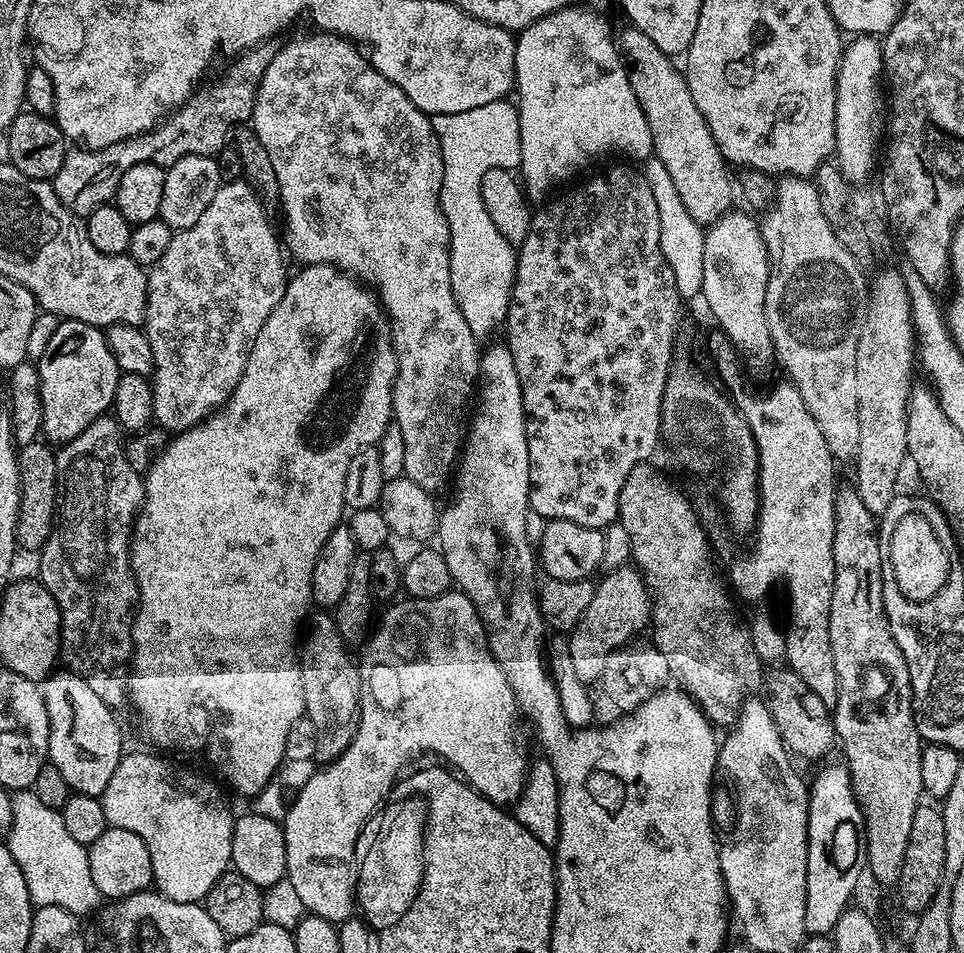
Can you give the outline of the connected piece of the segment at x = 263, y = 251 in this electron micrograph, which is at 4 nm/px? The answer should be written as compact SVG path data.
M237 178L221 183L214 202L206 206L202 218L198 218L194 226L173 231L166 254L162 254L147 273L148 293L142 327L148 335L150 354L154 354L150 377L154 420L157 425L169 428L169 433L185 432L223 406L238 386L242 370L246 370L258 330L262 330L266 318L274 314L274 306L282 302L290 272L284 269L285 253L268 220L269 213L264 211L247 180Z

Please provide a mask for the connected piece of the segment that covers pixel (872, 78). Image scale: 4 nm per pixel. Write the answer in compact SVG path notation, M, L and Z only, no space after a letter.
M853 35L843 45L840 54L840 69L836 75L836 147L834 160L840 172L849 182L864 180L872 172L876 160L876 147L882 144L880 107L886 100L880 97L881 77L884 71L884 49L875 36Z

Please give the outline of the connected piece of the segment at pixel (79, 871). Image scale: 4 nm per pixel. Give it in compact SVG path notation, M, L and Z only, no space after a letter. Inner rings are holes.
M16 790L11 793L12 824L6 833L6 843L14 862L18 862L18 870L22 870L22 878L26 878L28 893L36 908L46 906L62 906L77 914L84 914L87 908L92 908L102 900L98 886L94 886L94 878L90 878L90 862L88 848L79 844L75 838L70 838L66 831L66 822L62 822L57 809L46 806L42 798L31 790Z

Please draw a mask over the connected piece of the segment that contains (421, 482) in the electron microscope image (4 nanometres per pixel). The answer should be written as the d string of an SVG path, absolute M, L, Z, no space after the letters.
M319 30L313 31L313 36L304 36L301 40L292 40L288 45L277 47L274 58L270 62L270 66L266 66L266 74L262 74L262 82L256 91L256 101L254 102L254 110L252 111L252 118L250 126L258 134L258 138L262 142L262 146L266 146L266 154L270 154L270 162L274 165L274 175L278 178L278 190L280 191L280 207L279 211L284 212L284 224L288 227L288 244L286 240L286 248L289 253L293 252L301 261L301 265L307 266L310 264L332 264L339 268L341 273L351 274L359 278L365 285L371 286L374 289L375 295L378 297L378 304L381 309L385 308L388 311L388 316L396 325L390 331L390 339L392 341L392 348L396 352L396 381L392 384L392 415L394 423L402 430L402 438L406 441L406 466L404 467L404 475L410 477L414 482L418 482L418 486L422 486L426 491L436 494L444 483L449 483L450 477L453 475L454 469L458 464L458 457L462 452L462 445L466 439L466 416L464 420L464 407L468 404L468 399L473 399L474 389L477 387L480 378L480 354L482 351L481 345L478 343L478 338L470 330L470 326L466 326L466 318L462 318L462 310L456 304L456 299L452 293L450 286L450 254L448 253L448 243L450 242L450 230L446 222L446 214L442 214L442 206L440 205L440 187L442 186L442 150L440 143L434 133L432 133L432 121L428 113L418 110L418 106L414 106L414 102L410 102L410 98L406 98L406 94L402 94L402 90L398 90L398 86L394 86L394 82L387 80L374 65L367 55L364 56L359 47L353 41L349 40L347 36L337 36L334 32L321 32Z

